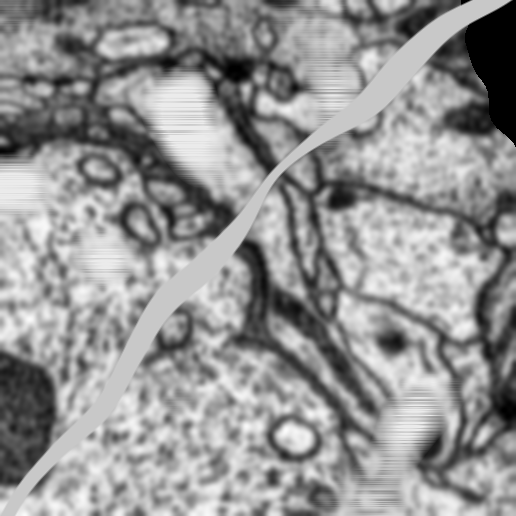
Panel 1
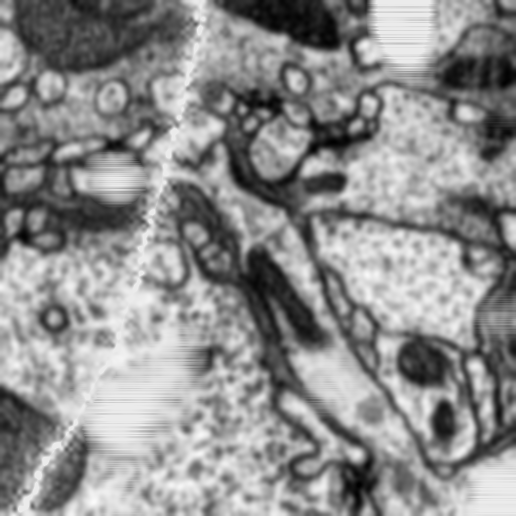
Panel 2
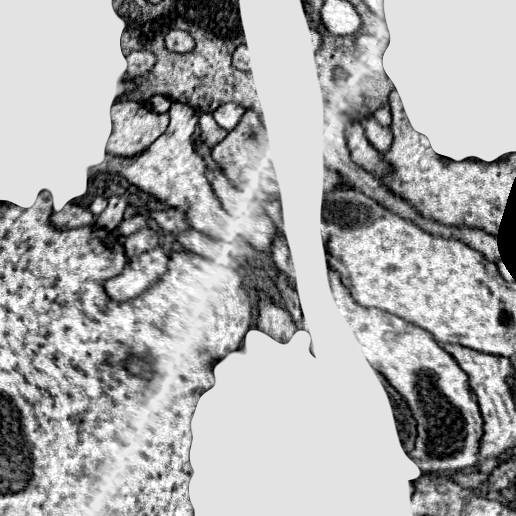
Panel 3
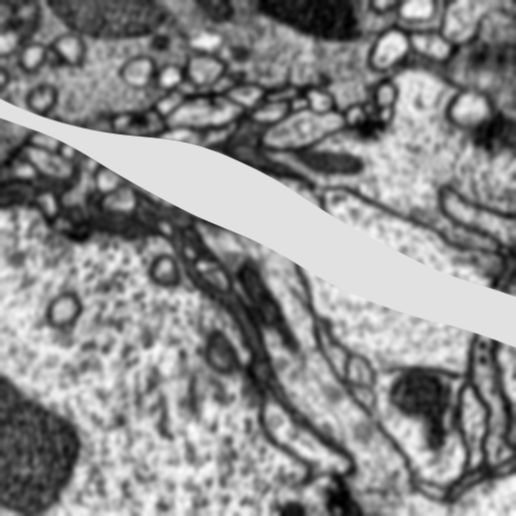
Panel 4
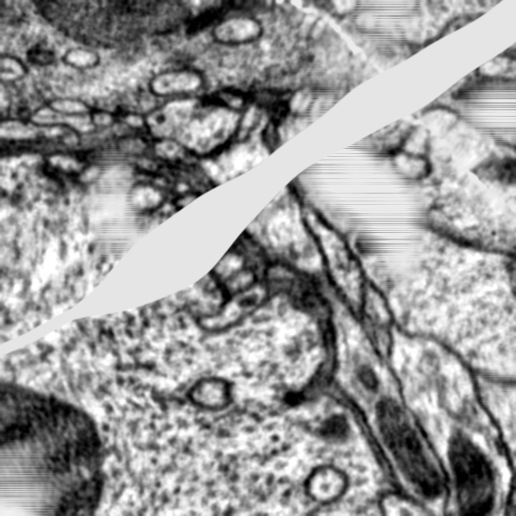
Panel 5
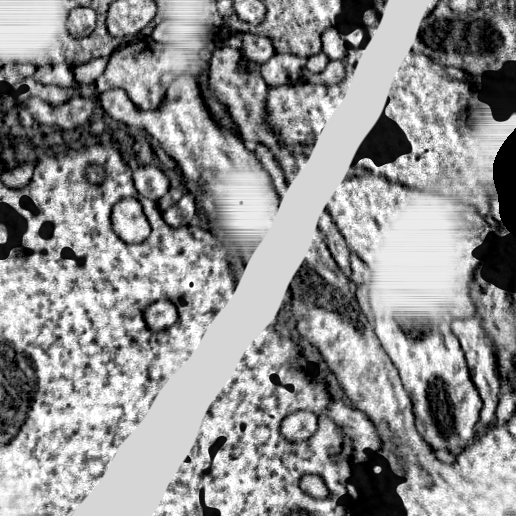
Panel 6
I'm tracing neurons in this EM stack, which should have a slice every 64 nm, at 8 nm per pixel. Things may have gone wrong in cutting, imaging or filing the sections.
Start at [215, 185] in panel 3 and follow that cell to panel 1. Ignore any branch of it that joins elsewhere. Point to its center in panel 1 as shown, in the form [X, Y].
[307, 241]

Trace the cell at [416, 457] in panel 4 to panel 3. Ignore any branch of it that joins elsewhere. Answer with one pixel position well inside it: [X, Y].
[422, 371]

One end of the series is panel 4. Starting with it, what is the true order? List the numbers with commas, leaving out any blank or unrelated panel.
4, 2, 6, 1, 5, 3

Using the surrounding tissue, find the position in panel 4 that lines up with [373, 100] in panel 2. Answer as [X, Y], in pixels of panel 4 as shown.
[393, 89]

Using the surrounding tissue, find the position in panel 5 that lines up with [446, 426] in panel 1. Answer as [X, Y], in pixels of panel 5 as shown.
[496, 484]

